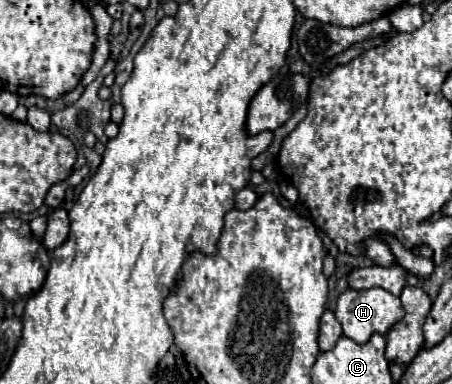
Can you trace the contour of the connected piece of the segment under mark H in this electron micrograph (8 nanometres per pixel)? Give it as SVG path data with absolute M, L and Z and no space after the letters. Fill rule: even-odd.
M380 287L360 289L360 291L356 291L356 289L344 291L338 297L338 305L336 305L334 313L336 313L336 319L342 323L344 335L354 339L356 343L366 343L370 339L370 335L376 331L380 335L386 335L386 331L404 317L404 309L400 305L400 299Z

